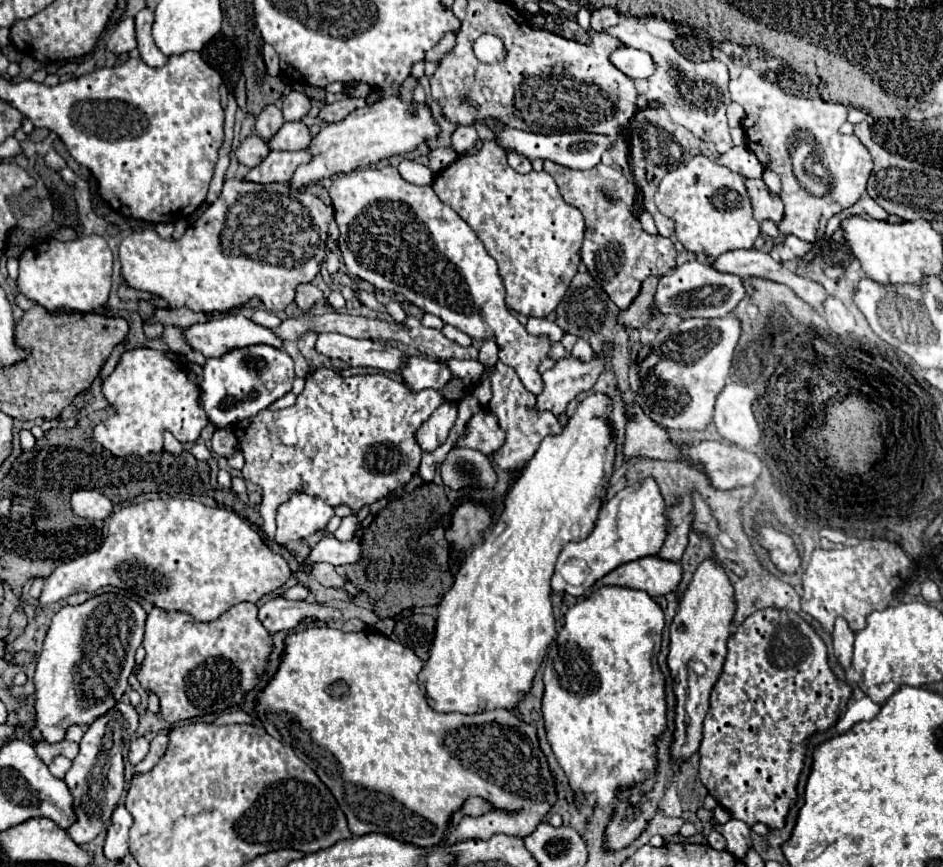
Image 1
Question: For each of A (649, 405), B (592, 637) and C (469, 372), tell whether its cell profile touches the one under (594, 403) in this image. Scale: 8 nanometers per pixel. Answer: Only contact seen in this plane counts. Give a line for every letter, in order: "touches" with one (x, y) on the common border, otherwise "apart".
A: apart
B: touches (548, 649)
C: apart

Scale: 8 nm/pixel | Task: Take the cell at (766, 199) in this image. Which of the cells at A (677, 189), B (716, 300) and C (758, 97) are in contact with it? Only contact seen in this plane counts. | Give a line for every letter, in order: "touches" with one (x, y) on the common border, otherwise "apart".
A: touches (750, 201)
B: apart
C: touches (783, 208)

